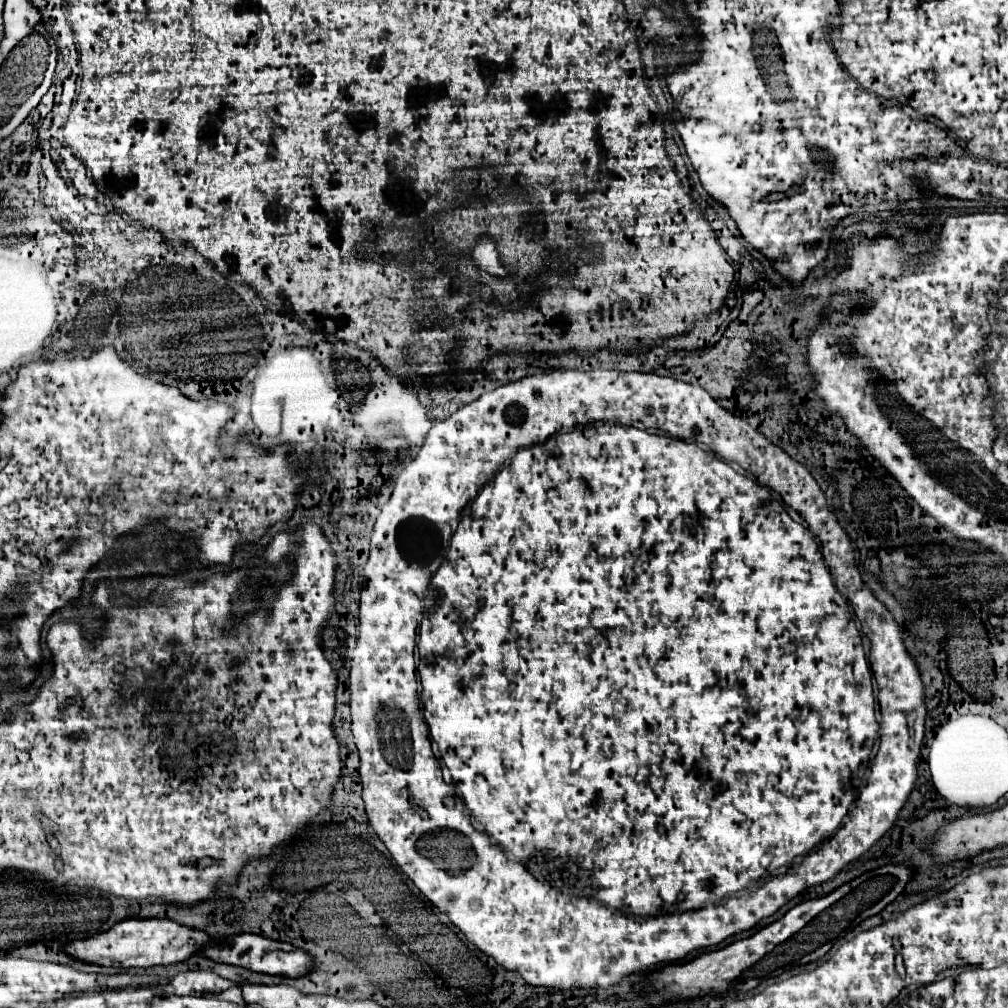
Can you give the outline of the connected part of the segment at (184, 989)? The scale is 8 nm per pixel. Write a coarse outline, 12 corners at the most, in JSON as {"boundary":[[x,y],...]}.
{"boundary":[[186,972],[172,980],[182,995],[218,994],[232,986],[214,972]]}

